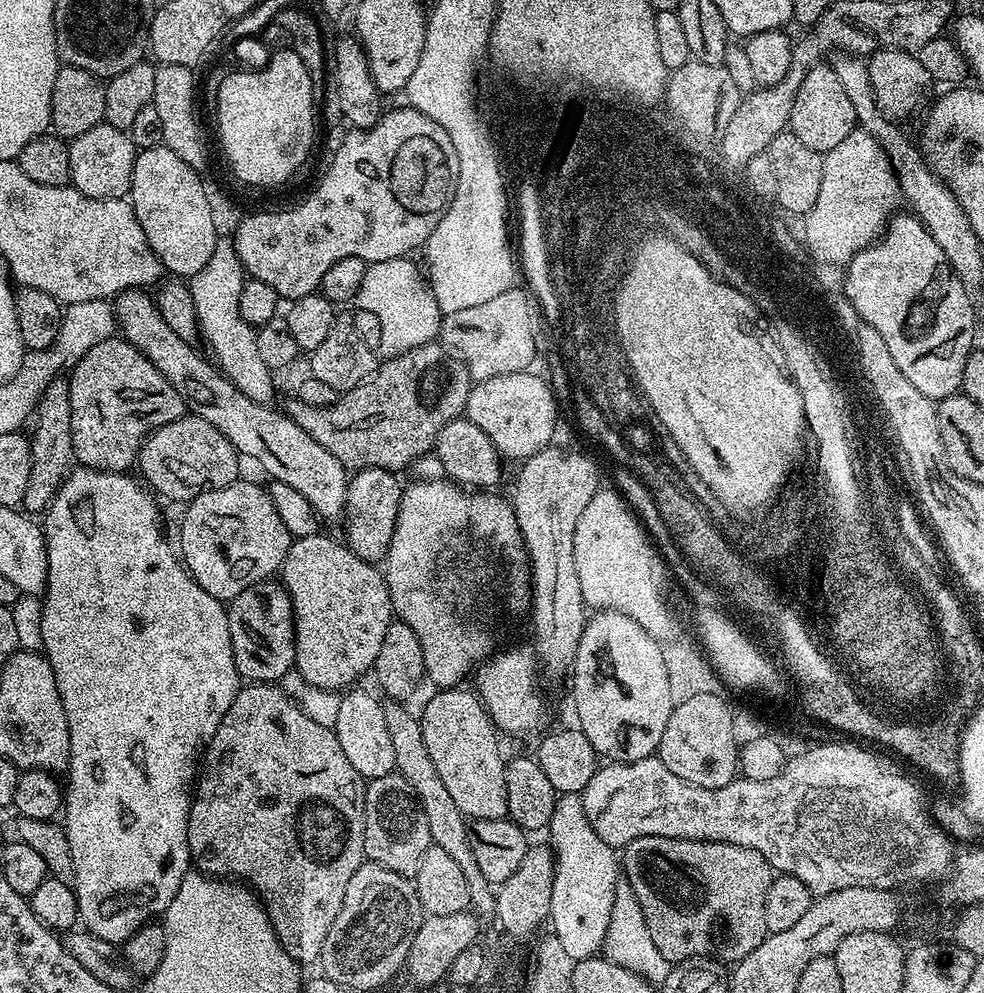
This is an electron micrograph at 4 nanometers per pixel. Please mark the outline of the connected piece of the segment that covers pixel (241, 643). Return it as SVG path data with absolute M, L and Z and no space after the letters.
M265 582L242 590L242 594L238 594L230 601L227 609L236 673L239 674L241 681L283 681L293 671L292 663L296 660L296 640L298 644L294 605L290 602L288 591L283 583Z

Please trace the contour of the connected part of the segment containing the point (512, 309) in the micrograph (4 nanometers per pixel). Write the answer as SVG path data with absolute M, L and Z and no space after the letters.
M513 286L498 294L498 298L490 298L490 302L466 306L466 310L447 313L442 320L439 339L452 355L468 367L473 381L479 382L502 374L531 369L532 359L536 356L536 331L539 330L540 324L542 325L542 312L532 293L527 287Z

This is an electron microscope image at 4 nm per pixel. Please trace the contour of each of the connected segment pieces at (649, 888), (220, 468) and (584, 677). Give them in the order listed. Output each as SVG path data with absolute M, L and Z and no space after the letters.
M640 836L622 849L622 876L642 906L650 939L669 962L707 956L711 948L721 961L739 962L768 936L766 896L774 869L758 850L713 840Z
M191 414L154 429L141 446L138 457L139 475L146 481L147 487L161 497L164 495L168 500L181 502L190 501L203 492L233 484L241 475L240 463L240 453L219 430L201 416Z
M596 610L588 617L584 629L582 630L582 638L578 642L578 650L576 651L576 661L571 666L570 677L572 676L572 700L576 703L576 716L578 719L578 727L586 734L586 738L590 738L590 746L594 746L594 750L601 757L609 756L612 762L631 762L633 760L641 760L647 756L657 755L660 743L662 742L662 730L666 730L666 722L670 722L670 714L672 713L674 703L670 694L670 677L667 673L666 661L663 658L663 650L661 644L634 620L621 612L611 610Z

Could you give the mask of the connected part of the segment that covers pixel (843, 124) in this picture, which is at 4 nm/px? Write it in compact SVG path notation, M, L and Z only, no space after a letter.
M817 62L808 69L808 77L802 82L800 92L792 107L788 119L788 128L810 150L821 154L834 150L838 142L844 141L848 135L857 131L854 105L846 95L842 82L838 82L838 74L827 63Z

